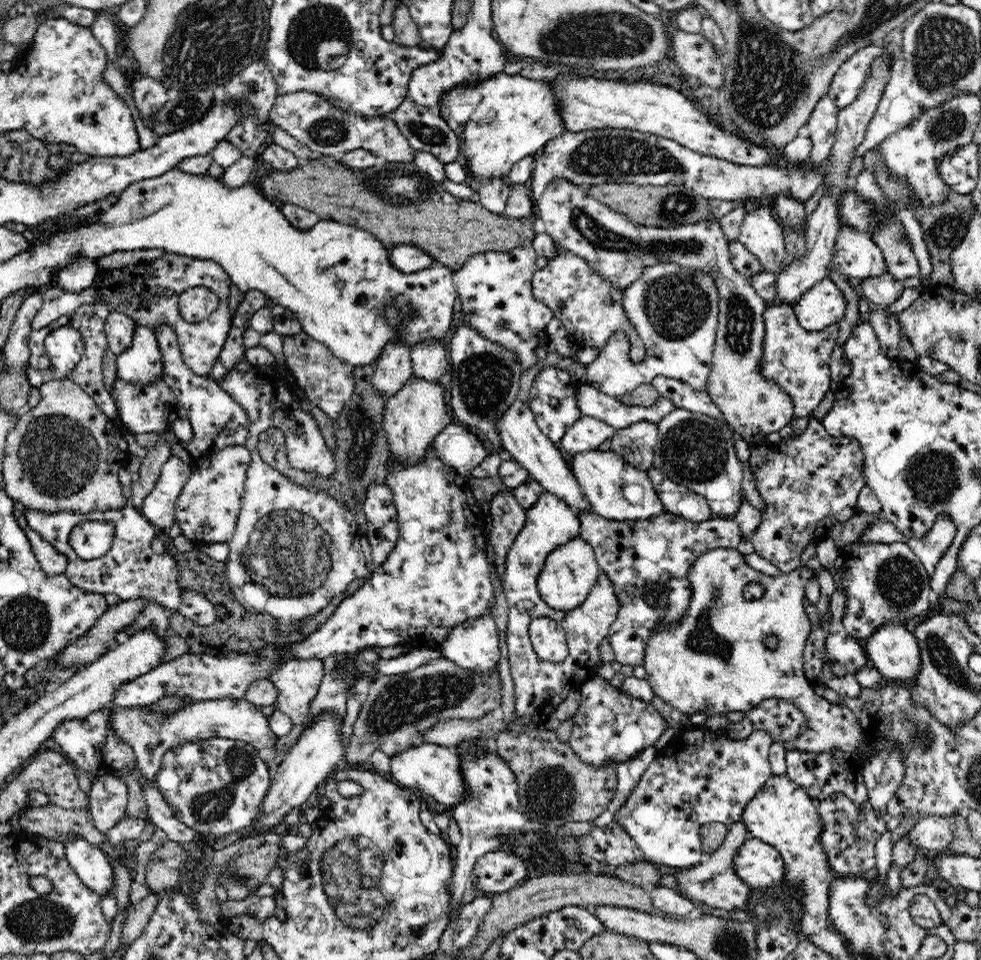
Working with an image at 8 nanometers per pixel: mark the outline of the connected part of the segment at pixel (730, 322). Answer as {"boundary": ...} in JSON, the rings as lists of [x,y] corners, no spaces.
{"boundary":[[[555,178],[548,183],[544,194],[535,208],[544,221],[545,233],[549,234],[562,248],[584,258],[595,272],[595,275],[608,279],[614,287],[620,289],[630,286],[647,267],[659,263],[676,263],[692,271],[701,271],[713,276],[714,284],[719,291],[719,315],[714,354],[706,394],[721,411],[723,420],[729,428],[739,434],[750,447],[766,442],[771,432],[779,432],[793,419],[792,399],[783,392],[779,384],[766,380],[759,372],[759,364],[763,358],[763,342],[765,335],[764,311],[768,306],[751,285],[751,281],[739,274],[734,266],[733,256],[729,251],[729,240],[726,238],[718,220],[702,220],[700,222],[676,227],[655,227],[638,225],[632,219],[618,211],[614,211],[604,203],[586,195],[587,187],[570,183],[564,178]]]}

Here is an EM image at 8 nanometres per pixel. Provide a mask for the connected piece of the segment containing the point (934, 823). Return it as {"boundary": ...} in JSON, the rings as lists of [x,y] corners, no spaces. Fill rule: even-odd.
{"boundary":[[[940,816],[924,817],[908,832],[908,841],[914,843],[916,850],[940,850],[950,844],[954,838],[955,824],[952,819]]]}

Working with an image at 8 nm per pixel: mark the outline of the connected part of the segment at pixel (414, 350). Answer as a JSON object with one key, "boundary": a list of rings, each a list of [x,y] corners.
{"boundary":[[[438,339],[420,341],[411,348],[412,375],[426,381],[439,383],[440,376],[448,370],[446,348]]]}

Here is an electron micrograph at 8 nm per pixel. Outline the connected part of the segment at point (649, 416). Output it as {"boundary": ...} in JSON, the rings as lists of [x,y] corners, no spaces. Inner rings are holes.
{"boundary":[[[585,381],[577,388],[575,402],[581,415],[597,418],[616,430],[628,428],[640,421],[657,423],[675,409],[675,404],[662,396],[659,396],[658,400],[648,408],[628,406],[620,402],[620,399],[600,392]]]}

